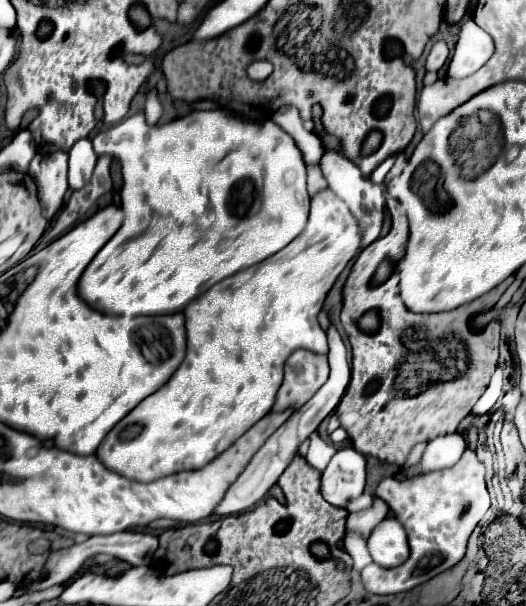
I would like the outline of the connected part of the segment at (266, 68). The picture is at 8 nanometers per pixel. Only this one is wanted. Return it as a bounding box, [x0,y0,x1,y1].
[247,62,273,82]

